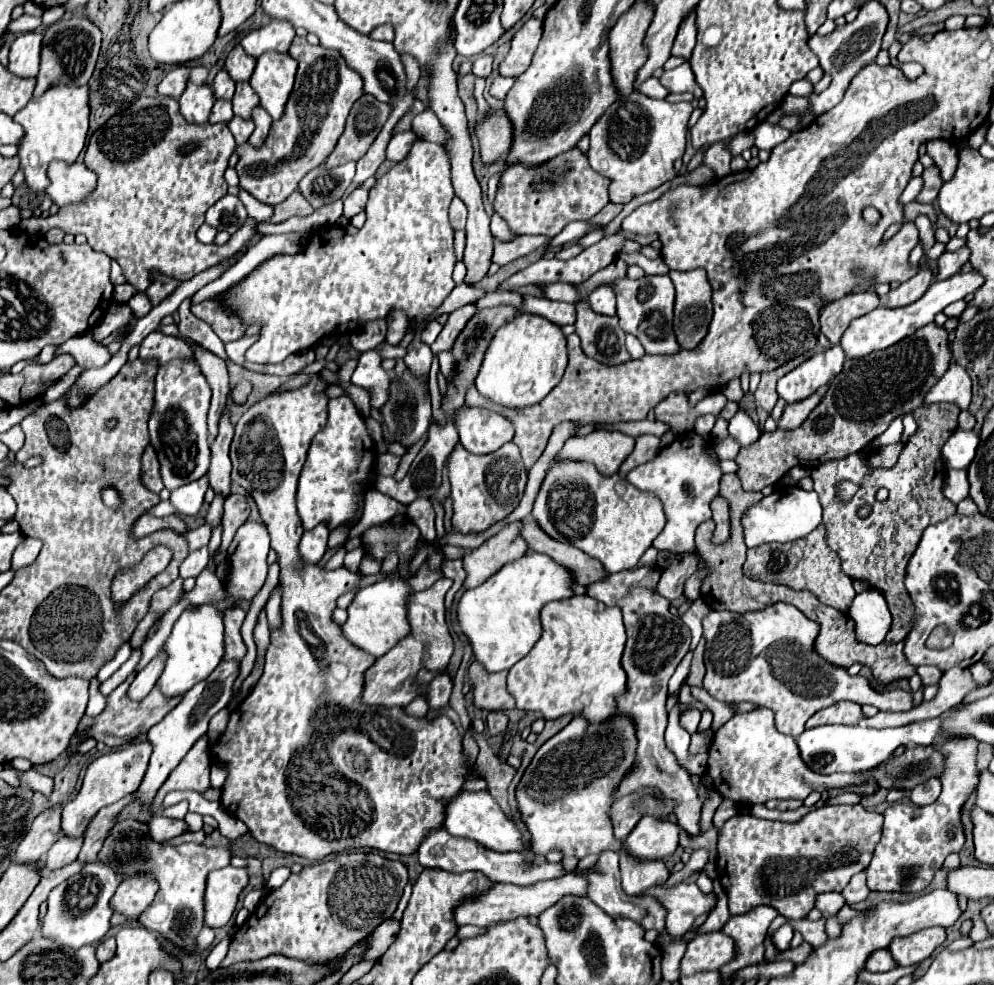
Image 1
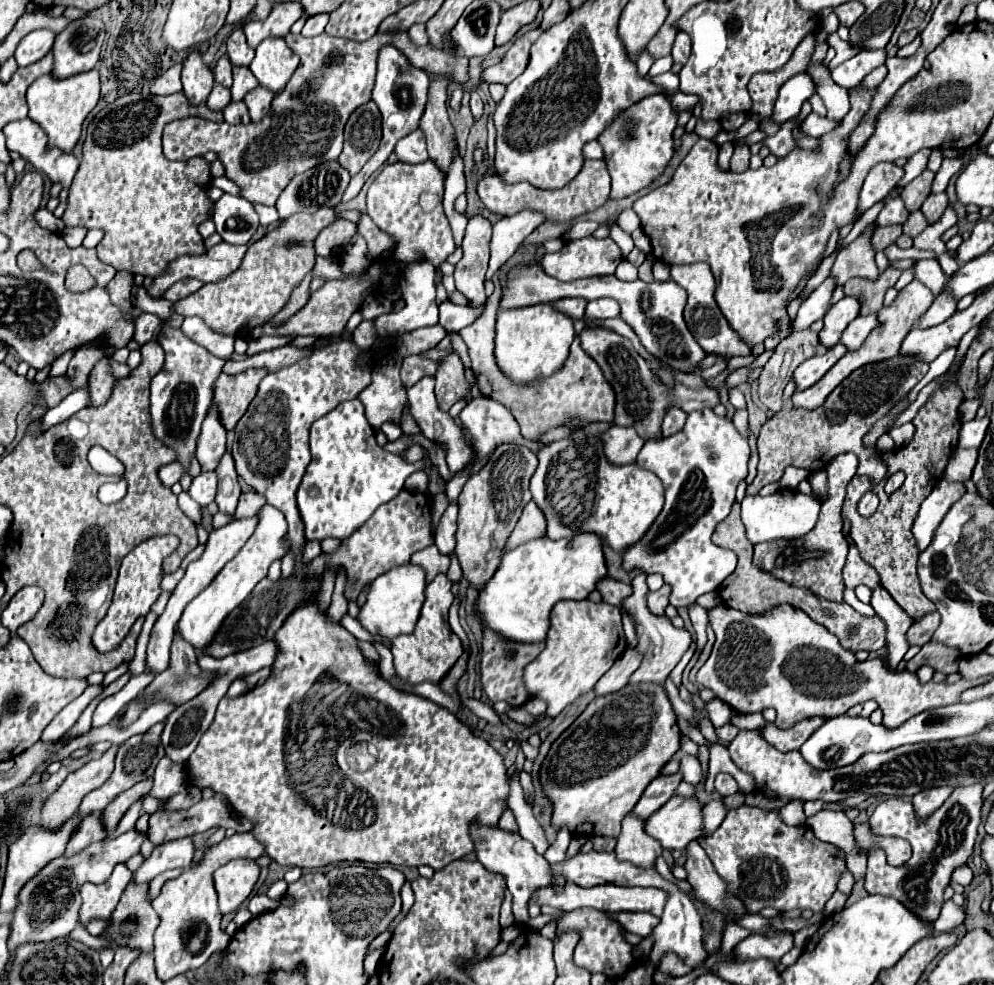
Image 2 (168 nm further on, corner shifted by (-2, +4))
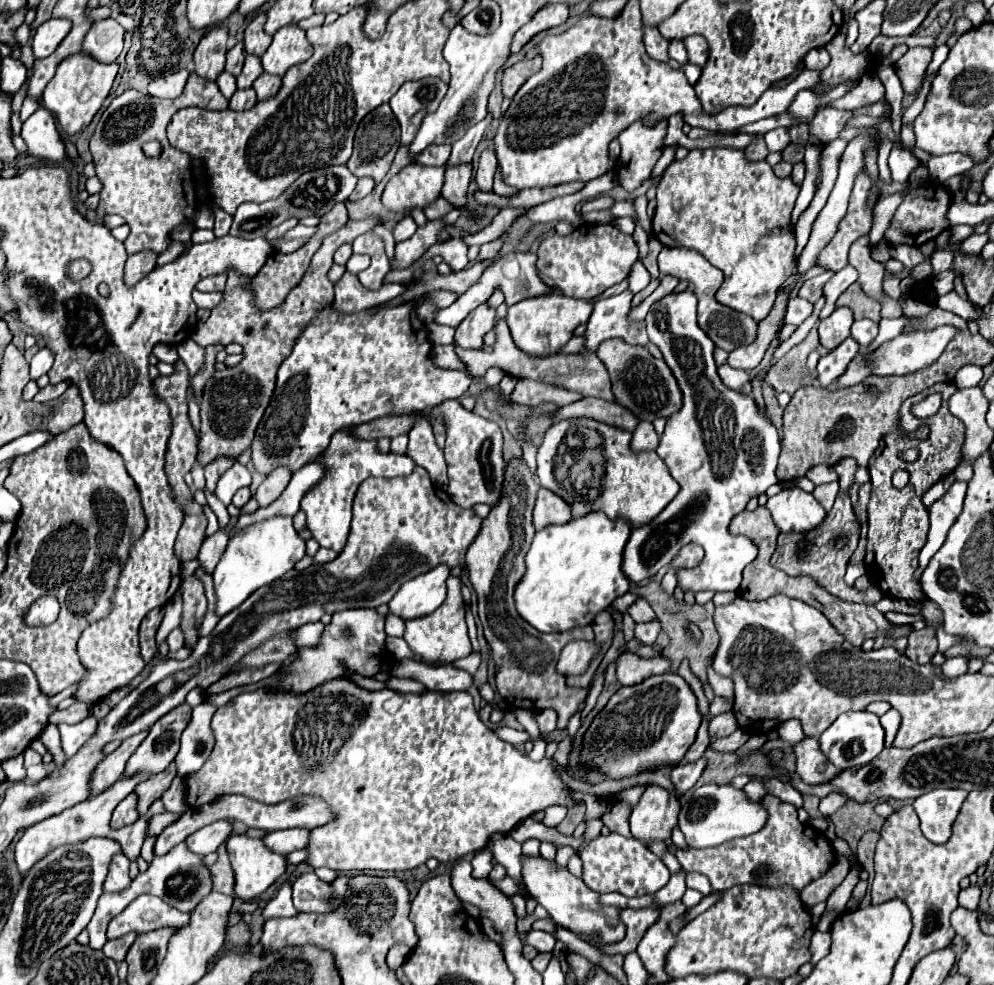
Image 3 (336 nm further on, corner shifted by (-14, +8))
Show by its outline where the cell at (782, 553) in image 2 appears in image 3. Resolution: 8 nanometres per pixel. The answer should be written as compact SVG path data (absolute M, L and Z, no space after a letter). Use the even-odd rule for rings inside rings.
M844 458L834 468L838 477L840 476L838 479L839 492L829 516L817 528L813 528L809 532L781 534L779 542L777 542L777 550L771 556L771 564L775 568L783 570L789 576L811 576L817 584L821 584L827 592L835 594L841 600L857 604L875 605L883 597L883 593L877 586L871 586L866 591L859 591L843 582L849 558L853 556L853 552L857 548L857 542L859 542L859 522L855 518L855 512L853 512L853 506L851 506L847 494L858 464L854 458Z

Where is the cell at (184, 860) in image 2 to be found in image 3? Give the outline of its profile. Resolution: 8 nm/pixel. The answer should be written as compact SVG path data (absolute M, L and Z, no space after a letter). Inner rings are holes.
M219 820L219 822L213 822L213 824L201 828L193 836L189 836L185 842L191 848L191 852L195 852L199 856L207 856L211 852L217 852L217 848L227 842L231 832L233 832L233 822Z

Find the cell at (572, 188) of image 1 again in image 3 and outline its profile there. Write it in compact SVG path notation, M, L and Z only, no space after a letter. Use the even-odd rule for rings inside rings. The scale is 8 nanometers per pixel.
M483 150L481 158L479 158L479 168L477 168L477 184L483 192L491 192L493 186L493 174L495 174L495 154L493 150Z

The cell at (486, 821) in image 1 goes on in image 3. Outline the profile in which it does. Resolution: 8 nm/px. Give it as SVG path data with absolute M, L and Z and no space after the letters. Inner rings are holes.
M521 856L521 864L523 864L523 880L525 880L529 894L549 912L549 916L555 924L571 930L579 938L585 938L593 944L597 944L597 938L599 938L599 946L607 946L607 944L615 944L615 942L623 940L625 924L619 918L619 912L621 912L619 906L601 904L599 892L589 890L583 884L583 880L573 876L567 868L559 870L555 866L555 862L547 862L545 858Z

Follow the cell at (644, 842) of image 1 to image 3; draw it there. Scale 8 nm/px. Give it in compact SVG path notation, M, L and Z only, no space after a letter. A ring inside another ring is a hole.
M705 784L695 788L681 798L679 828L685 834L685 840L693 848L709 848L731 838L749 836L759 832L767 822L767 810L761 802L751 802L743 790L733 788L731 784Z

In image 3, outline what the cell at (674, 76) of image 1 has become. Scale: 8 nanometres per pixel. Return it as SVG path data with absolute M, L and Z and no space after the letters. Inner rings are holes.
M672 40L669 43L669 58L681 64L687 62L687 51L683 41L681 40Z

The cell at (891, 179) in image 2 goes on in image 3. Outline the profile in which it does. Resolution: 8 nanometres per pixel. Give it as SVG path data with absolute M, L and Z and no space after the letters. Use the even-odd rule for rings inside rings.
M937 71L930 76L923 85L923 88L918 95L917 99L911 104L911 106L904 112L902 117L902 124L912 123L916 117L921 113L924 108L928 93L930 91L932 80L935 78Z

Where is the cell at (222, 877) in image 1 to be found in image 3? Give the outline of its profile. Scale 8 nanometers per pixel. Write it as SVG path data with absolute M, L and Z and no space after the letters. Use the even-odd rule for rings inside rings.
M235 834L227 840L227 854L231 866L235 870L235 894L241 900L261 896L285 870L287 870L287 856L269 850L263 840L249 838L247 834Z

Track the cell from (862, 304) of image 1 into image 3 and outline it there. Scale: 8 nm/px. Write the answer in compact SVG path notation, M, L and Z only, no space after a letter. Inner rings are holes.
M835 308L835 312L819 324L819 344L825 350L835 350L849 336L851 324L853 312L849 308Z

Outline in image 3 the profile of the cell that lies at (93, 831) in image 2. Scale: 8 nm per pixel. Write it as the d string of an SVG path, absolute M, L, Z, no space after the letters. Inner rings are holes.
M131 792L113 812L113 818L111 818L111 828L117 830L117 828L123 828L123 826L129 826L133 824L135 820L139 820L139 812L137 812L137 794Z

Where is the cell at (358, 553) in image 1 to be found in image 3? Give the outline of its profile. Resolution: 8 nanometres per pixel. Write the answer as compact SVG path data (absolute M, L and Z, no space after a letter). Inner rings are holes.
M391 614L389 617L386 617L385 628L388 636L402 637L405 631L405 622Z

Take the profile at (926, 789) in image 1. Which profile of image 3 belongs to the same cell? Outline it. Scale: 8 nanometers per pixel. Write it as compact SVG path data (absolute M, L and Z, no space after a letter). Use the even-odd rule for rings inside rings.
M943 788L943 790L927 792L913 802L913 808L921 818L921 830L931 842L943 844L949 840L951 826L967 794L969 792L963 792L963 790Z

